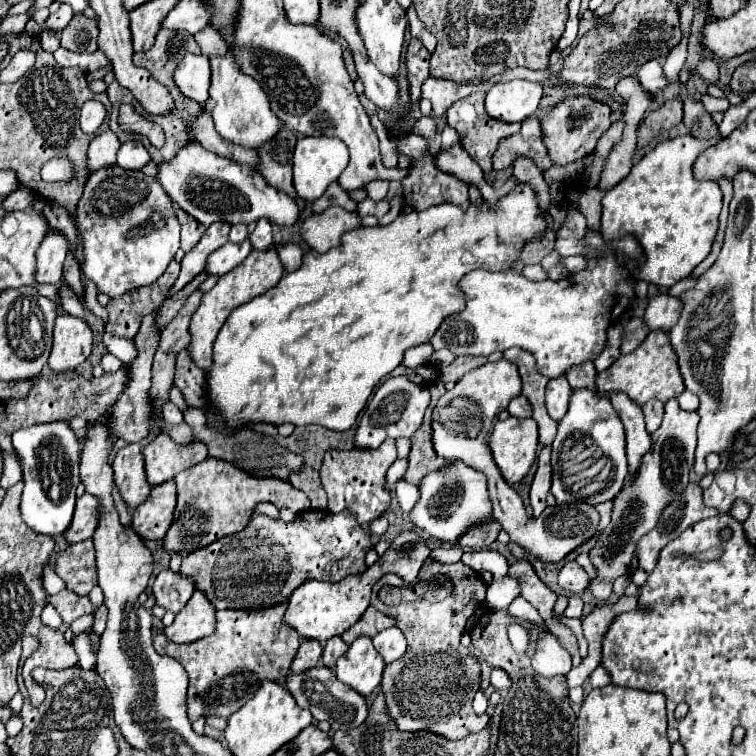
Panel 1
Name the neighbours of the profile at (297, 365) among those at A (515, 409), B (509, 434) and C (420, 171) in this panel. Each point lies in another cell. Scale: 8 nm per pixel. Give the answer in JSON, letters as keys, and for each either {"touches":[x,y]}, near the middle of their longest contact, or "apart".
{"A":"apart","B":"apart","C":{"touches":[443,202]}}

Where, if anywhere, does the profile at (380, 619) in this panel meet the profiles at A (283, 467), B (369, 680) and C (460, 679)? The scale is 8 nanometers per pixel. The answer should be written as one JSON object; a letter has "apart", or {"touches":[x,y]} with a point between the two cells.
{"A":"apart","B":{"touches":[360,635]},"C":{"touches":[384,612]}}

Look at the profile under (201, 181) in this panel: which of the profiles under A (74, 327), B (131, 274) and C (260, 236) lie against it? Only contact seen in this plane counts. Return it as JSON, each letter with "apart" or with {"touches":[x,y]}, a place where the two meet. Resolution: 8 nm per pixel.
{"A":"apart","B":{"touches":[165,191]},"C":{"touches":[262,217]}}

